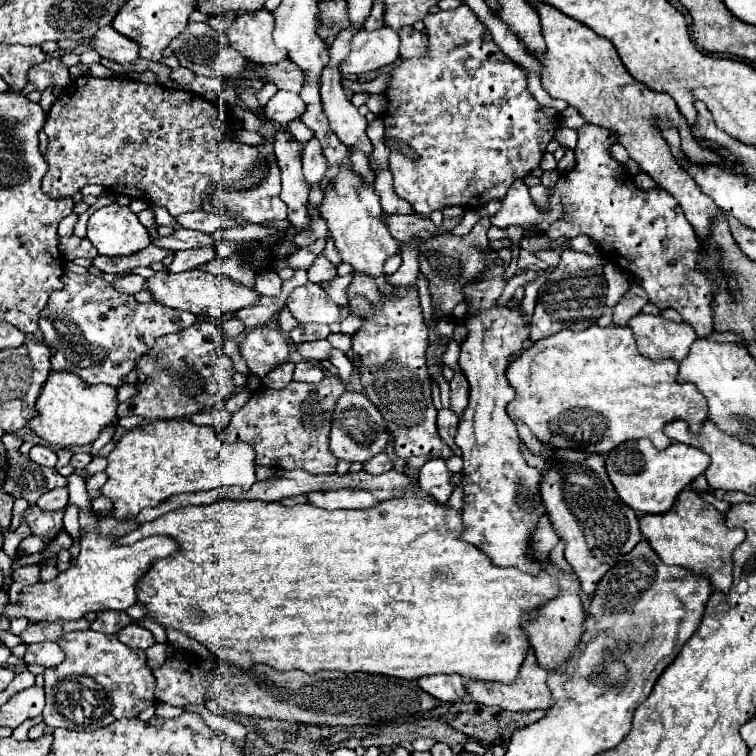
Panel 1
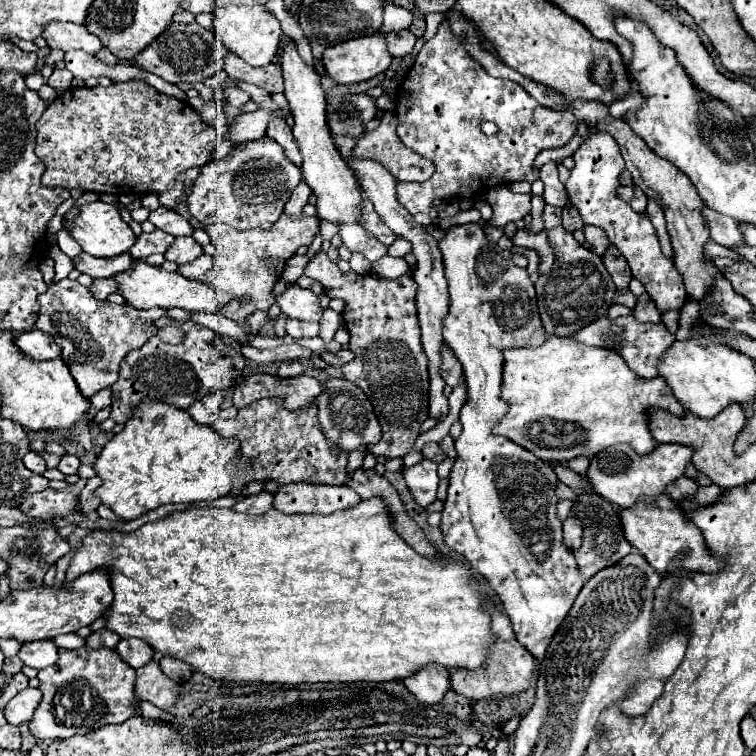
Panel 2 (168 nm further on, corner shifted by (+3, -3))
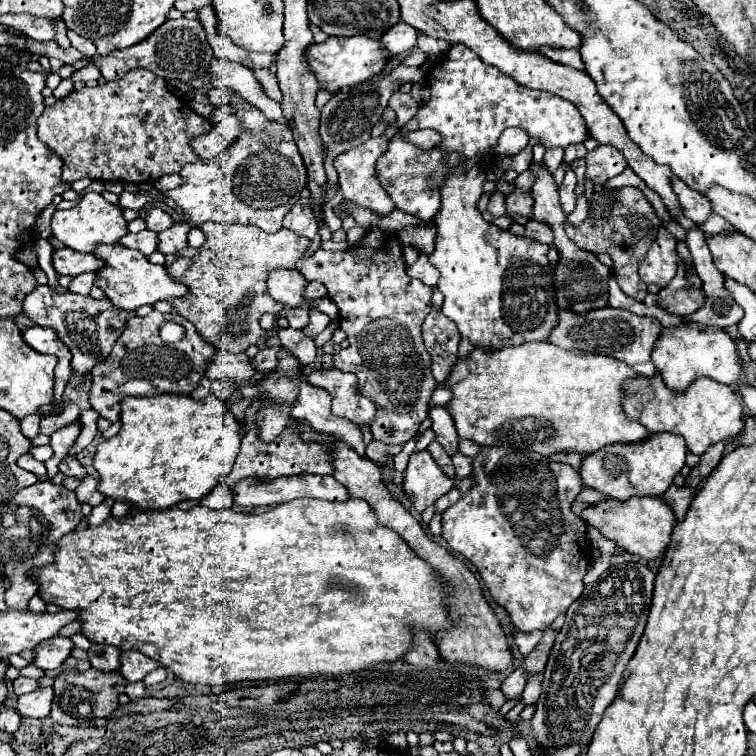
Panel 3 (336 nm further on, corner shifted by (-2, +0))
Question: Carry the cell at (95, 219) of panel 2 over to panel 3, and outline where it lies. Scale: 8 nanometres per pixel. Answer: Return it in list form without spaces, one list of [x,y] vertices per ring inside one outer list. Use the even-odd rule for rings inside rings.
[[[86,193],[74,209],[54,213],[52,233],[58,241],[62,241],[70,249],[76,249],[80,253],[94,253],[96,245],[100,243],[108,243],[108,245],[118,243],[120,237],[128,233],[128,227],[126,227],[126,219],[122,217],[122,209],[118,205],[108,203],[98,193]]]

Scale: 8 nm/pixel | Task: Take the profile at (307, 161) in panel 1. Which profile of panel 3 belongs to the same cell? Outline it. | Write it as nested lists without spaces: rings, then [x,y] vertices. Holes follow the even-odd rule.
[[[296,203],[288,215],[284,217],[284,227],[302,235],[302,237],[308,237],[312,243],[308,247],[305,256],[310,256],[318,247],[320,247],[320,235],[318,235],[318,223],[316,223],[316,217],[312,213],[310,207],[302,205],[302,203]]]

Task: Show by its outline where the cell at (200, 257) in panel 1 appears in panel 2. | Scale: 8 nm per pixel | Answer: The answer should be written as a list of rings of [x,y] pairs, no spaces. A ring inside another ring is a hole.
[[[177,236],[175,244],[171,244],[171,248],[167,248],[167,252],[163,254],[165,260],[171,260],[175,264],[187,264],[191,260],[195,260],[197,256],[201,256],[203,248],[191,238],[191,236]]]

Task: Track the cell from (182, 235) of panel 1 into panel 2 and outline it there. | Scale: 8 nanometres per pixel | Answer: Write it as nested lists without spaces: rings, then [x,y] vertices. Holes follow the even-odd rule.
[[[155,230],[151,234],[139,234],[135,240],[135,246],[131,246],[129,256],[145,260],[149,254],[155,254],[155,252],[163,254],[171,246],[171,242],[173,242],[173,236],[161,230]]]

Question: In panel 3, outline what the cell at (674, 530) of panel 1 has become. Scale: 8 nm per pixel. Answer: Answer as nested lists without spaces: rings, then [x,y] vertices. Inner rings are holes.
[[[630,497],[626,501],[616,501],[616,499],[608,499],[602,501],[598,505],[588,507],[586,511],[582,511],[580,515],[586,523],[598,527],[602,531],[604,537],[616,541],[616,545],[632,555],[638,555],[646,561],[660,557],[668,543],[670,543],[670,533],[672,533],[672,525],[676,523],[674,511],[670,509],[670,505],[662,499],[662,497]]]

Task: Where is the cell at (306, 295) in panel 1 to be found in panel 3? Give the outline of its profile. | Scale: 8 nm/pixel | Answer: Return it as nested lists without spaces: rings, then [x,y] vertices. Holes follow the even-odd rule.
[[[280,269],[272,271],[268,275],[268,293],[272,299],[284,303],[286,307],[300,307],[304,305],[304,289],[306,289],[306,279],[300,271],[290,271],[290,269]]]

